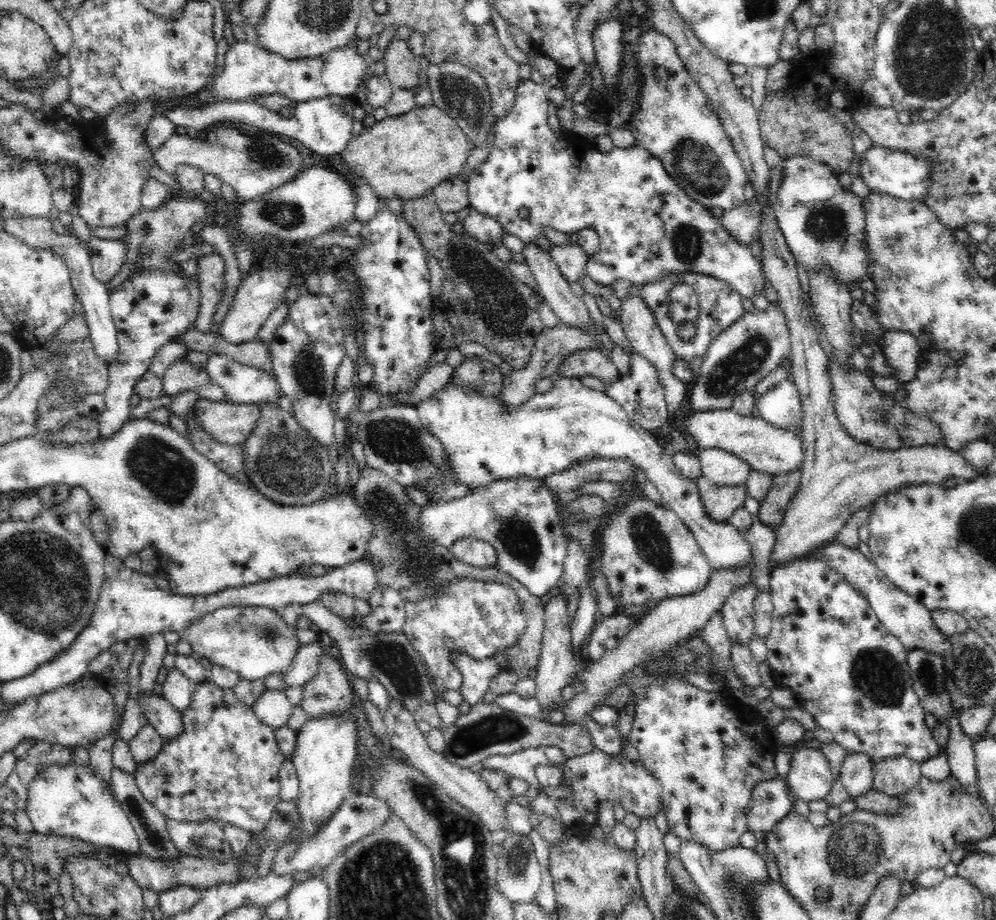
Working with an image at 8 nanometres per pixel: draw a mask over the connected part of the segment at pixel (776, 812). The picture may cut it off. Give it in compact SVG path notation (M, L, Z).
M776 776L753 786L747 825L748 831L755 833L759 840L793 811L796 800L792 799L793 793L790 793L791 788L786 782L787 779Z

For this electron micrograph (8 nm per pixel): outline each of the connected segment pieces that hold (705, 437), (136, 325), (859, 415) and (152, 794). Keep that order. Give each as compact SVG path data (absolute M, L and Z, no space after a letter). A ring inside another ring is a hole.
M731 408L726 410L696 411L682 420L686 426L684 431L695 444L695 448L718 449L730 452L746 462L753 470L758 472L776 474L792 473L801 469L804 459L804 445L802 438L796 434L796 429L784 429L768 424L762 417L740 415Z
M170 269L145 270L130 274L127 280L111 290L109 307L117 328L119 351L108 370L108 388L104 390L105 408L97 417L99 438L112 438L130 417L129 404L134 385L148 370L160 346L184 334L200 312L198 273L184 279L184 272Z
M830 361L827 366L827 373L832 383L833 405L836 416L840 421L841 427L850 436L853 436L858 441L871 444L876 449L899 450L924 445L943 446L941 444L943 436L941 436L941 430L936 424L930 422L928 418L914 414L905 406L895 402L892 393L884 393L876 389L872 382L872 377L869 377L865 372L855 370L852 367L846 369L840 363Z
M205 680L192 687L190 706L182 712L183 734L165 742L156 758L137 764L132 775L148 802L165 817L178 821L224 821L245 831L257 833L264 830L276 803L281 800L279 770L286 759L279 749L275 730L260 722L254 709L236 698L231 689L222 688Z

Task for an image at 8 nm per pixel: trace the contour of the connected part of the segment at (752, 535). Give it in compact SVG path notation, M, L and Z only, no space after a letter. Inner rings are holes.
M754 521L744 530L744 539L750 545L753 565L756 566L754 584L758 593L768 592L770 589L769 579L771 577L772 564L770 564L770 553L776 543L776 530Z

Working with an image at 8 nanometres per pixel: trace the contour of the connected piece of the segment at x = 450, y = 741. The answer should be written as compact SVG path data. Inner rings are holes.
M486 700L472 705L467 714L460 715L450 728L444 730L443 738L442 756L450 763L468 769L474 764L480 764L488 756L494 754L506 756L525 748L557 746L562 749L566 758L570 758L584 754L595 747L592 736L582 724L546 723L534 717L505 711L494 700L492 703Z

